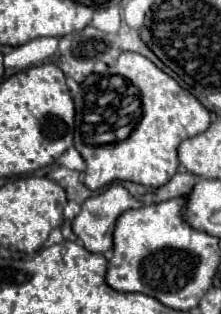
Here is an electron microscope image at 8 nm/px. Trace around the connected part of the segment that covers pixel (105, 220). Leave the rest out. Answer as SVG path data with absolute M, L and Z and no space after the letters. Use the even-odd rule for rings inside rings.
M110 185L104 193L82 203L82 211L72 219L72 231L90 253L104 253L112 247L112 231L118 215L140 205L122 185Z

